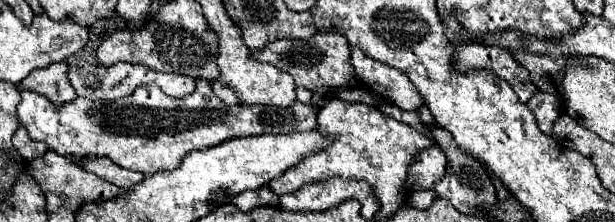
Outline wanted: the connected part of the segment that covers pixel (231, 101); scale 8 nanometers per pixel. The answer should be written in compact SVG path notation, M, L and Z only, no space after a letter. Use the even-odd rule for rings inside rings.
M215 81L215 83L213 83L213 91L215 91L215 95L217 95L223 103L227 103L227 105L239 105L239 97L237 97L235 91L231 91L231 87L227 87L225 83Z

